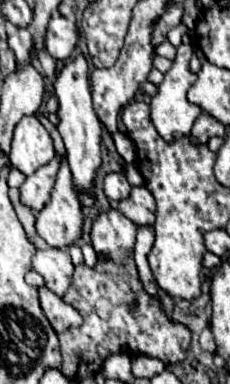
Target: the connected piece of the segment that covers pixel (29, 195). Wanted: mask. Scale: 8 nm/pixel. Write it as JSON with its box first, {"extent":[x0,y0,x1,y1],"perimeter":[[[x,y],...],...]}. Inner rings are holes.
{"extent":[19,156,59,214],"perimeter":[[[59,156],[49,162],[47,166],[39,168],[35,174],[27,176],[25,182],[19,186],[21,204],[31,208],[35,214],[49,202],[49,194],[55,186],[55,176],[59,170]]]}

